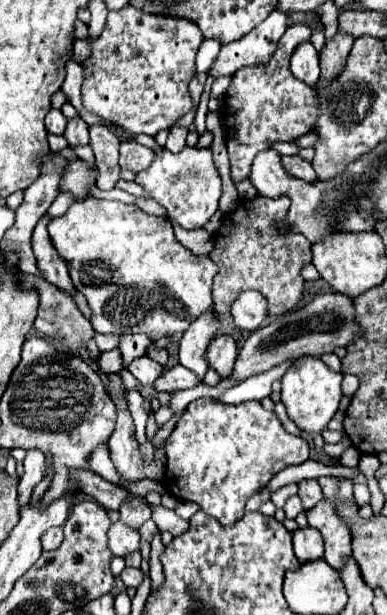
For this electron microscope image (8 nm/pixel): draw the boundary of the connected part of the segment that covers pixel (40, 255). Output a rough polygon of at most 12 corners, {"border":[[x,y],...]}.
{"border":[[51,216],[33,230],[33,254],[45,280],[65,292],[73,284],[47,234]]}

